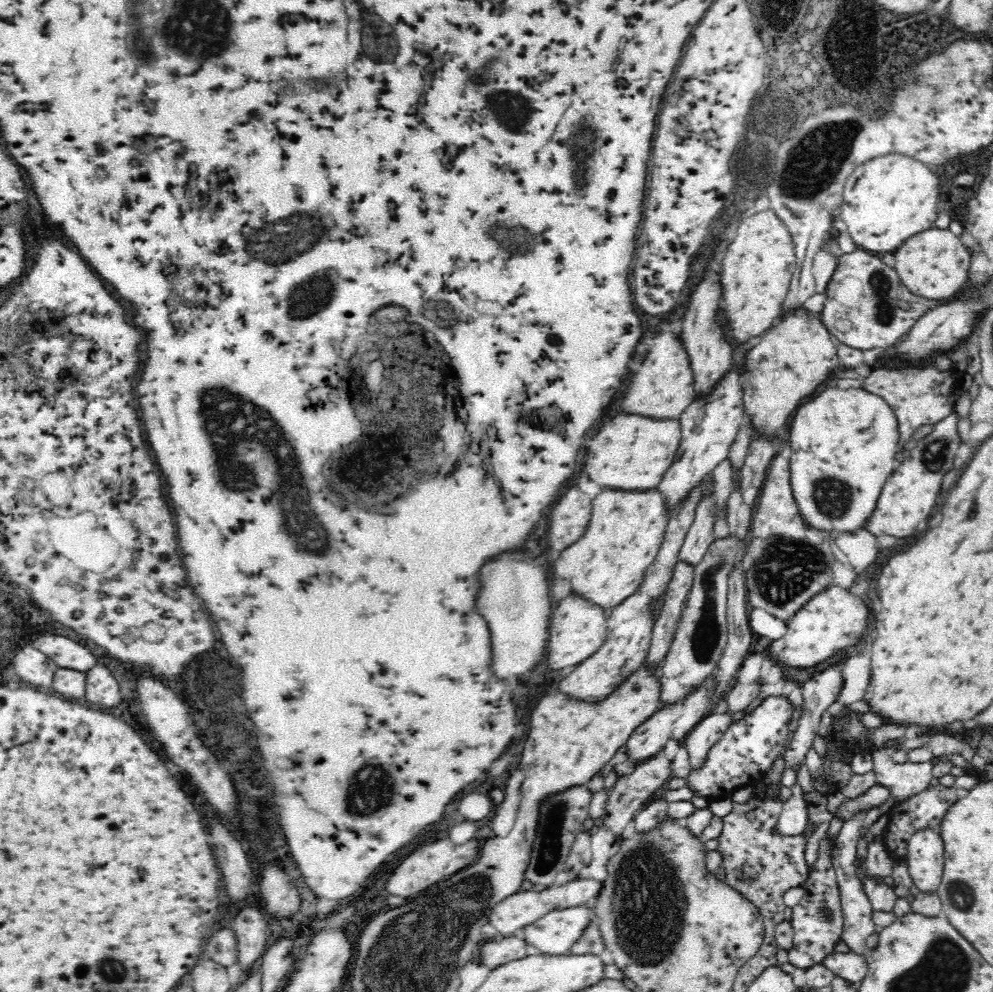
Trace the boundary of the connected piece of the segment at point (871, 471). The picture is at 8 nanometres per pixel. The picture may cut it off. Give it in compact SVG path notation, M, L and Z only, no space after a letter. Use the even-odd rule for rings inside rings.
M858 387L842 389L826 388L816 398L808 398L799 405L790 428L792 447L789 458L790 482L794 498L798 503L804 520L812 528L850 532L864 528L868 516L876 508L880 490L896 468L900 440L899 424L893 408L874 392Z

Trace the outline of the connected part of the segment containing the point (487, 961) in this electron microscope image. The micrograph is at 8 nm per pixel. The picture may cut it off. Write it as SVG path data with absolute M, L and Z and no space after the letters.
M512 936L504 937L503 940L492 942L483 940L480 949L480 965L492 970L503 964L518 960L526 956L526 943Z

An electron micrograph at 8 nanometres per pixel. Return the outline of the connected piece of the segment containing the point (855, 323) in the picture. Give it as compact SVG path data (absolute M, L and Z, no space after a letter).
M857 249L850 254L840 256L836 274L828 284L825 294L826 304L822 315L822 323L832 332L840 343L858 350L870 350L881 346L888 348L896 344L903 334L908 334L918 319L938 306L950 306L952 302L962 302L964 297L973 297L973 286L965 284L954 297L936 301L923 296L914 296L900 280L900 276L884 264L878 256L864 249Z

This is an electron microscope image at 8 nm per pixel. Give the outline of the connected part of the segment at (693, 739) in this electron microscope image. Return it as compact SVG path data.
M709 712L708 715L684 738L691 766L696 768L704 762L704 756L733 722L733 714Z

